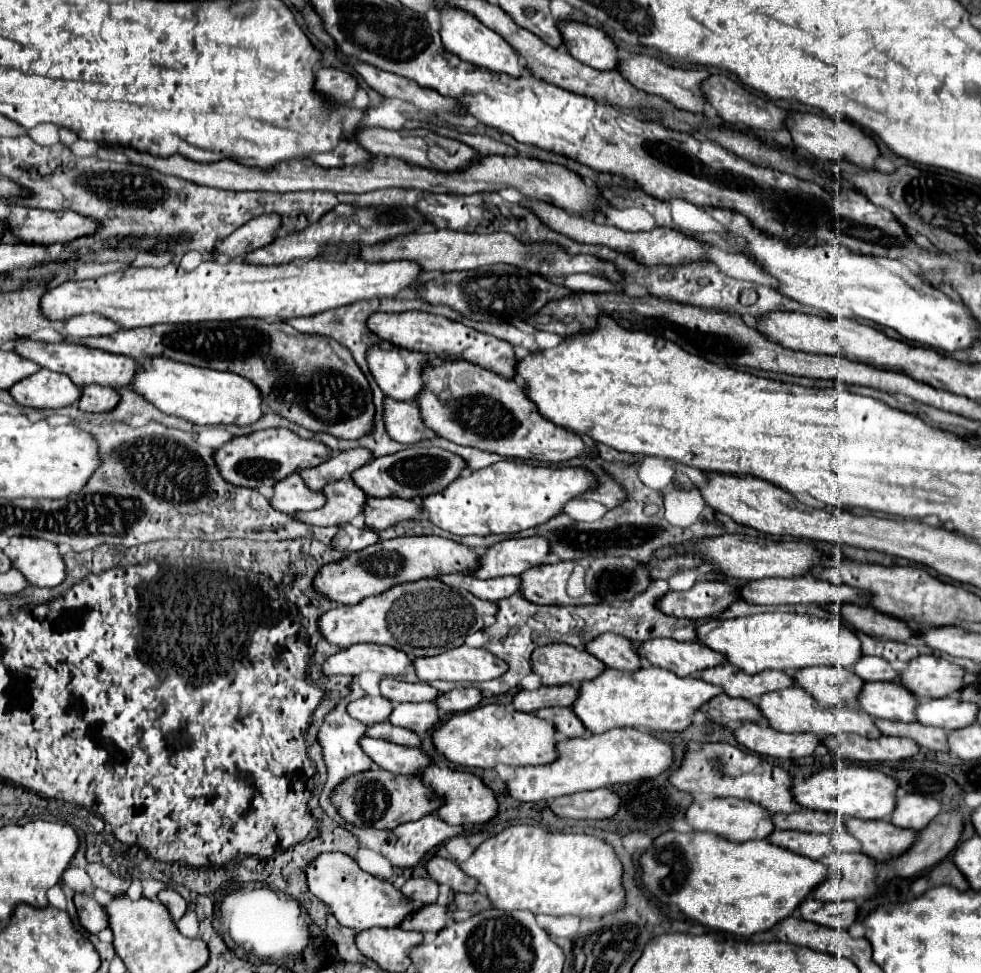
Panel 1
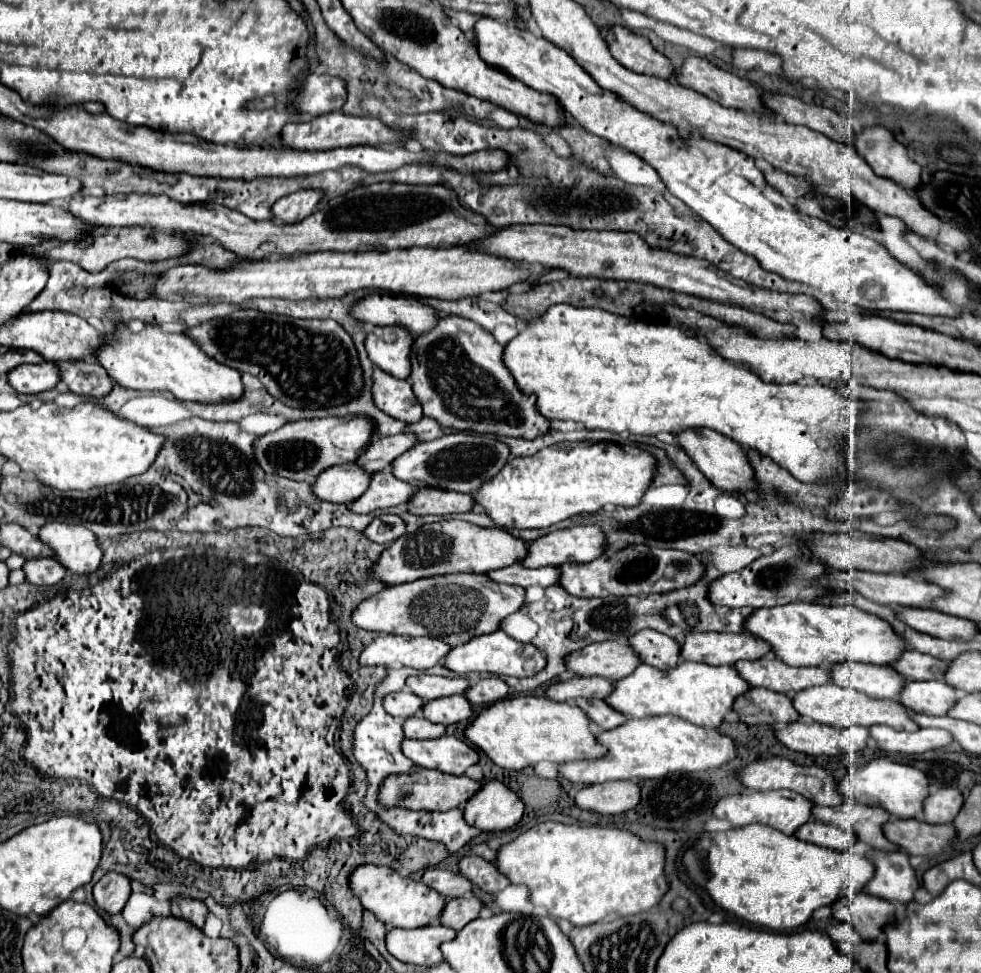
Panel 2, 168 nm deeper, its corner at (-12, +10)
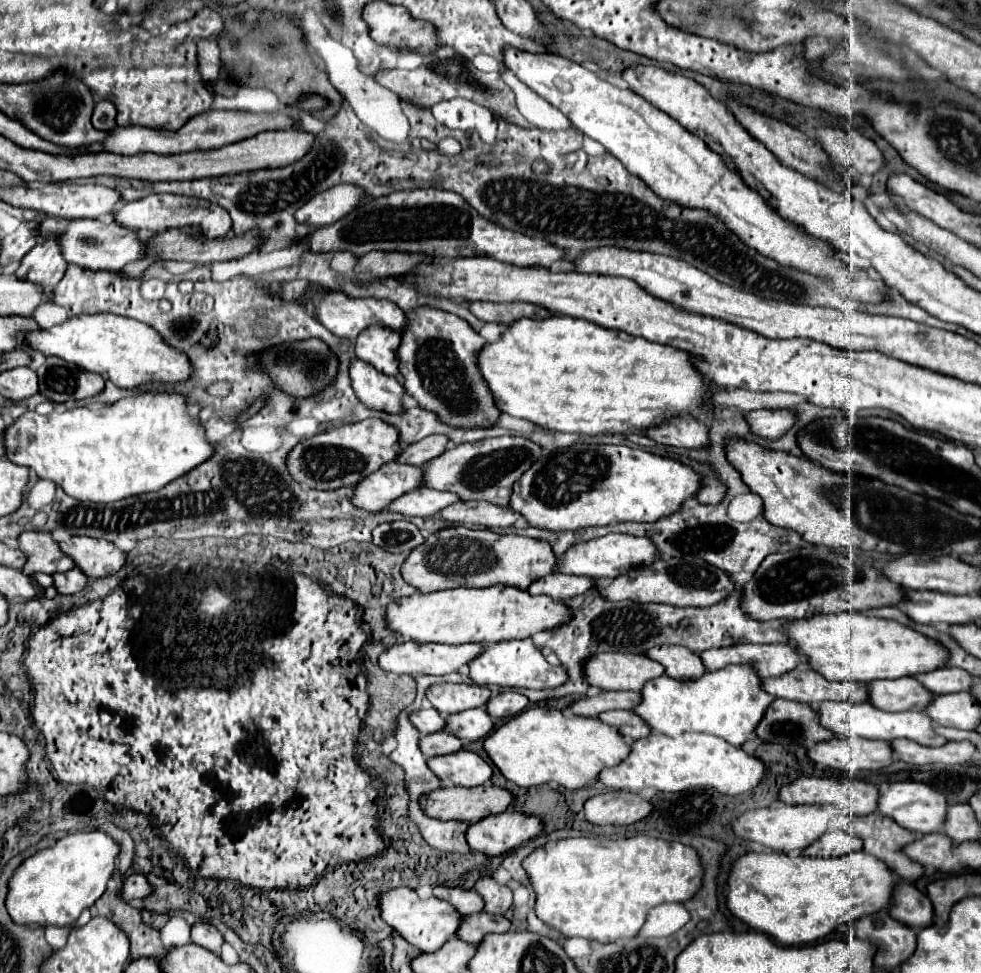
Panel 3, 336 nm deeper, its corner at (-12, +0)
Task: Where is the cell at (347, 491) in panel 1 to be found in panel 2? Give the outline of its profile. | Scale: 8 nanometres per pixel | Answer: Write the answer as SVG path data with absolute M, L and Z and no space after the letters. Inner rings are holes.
M379 471L373 473L373 485L369 485L369 489L357 501L349 503L349 509L355 513L373 513L395 505L405 505L417 491L419 487L409 485L391 473Z

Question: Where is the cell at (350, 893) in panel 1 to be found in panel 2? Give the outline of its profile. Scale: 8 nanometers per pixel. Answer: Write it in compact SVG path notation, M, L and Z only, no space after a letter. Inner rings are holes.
M377 865L357 867L351 873L351 889L367 911L373 911L377 919L385 921L389 927L399 927L399 929L417 929L431 925L441 917L447 903L445 897L441 897L435 889L425 887L421 881L399 875L395 869Z

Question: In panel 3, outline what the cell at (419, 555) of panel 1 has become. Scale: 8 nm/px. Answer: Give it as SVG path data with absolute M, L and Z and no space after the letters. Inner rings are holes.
M445 527L425 539L421 547L415 547L405 563L401 565L403 579L413 585L421 593L441 591L441 589L453 589L453 587L491 587L491 585L511 585L517 589L529 587L531 581L545 577L547 573L553 573L555 569L555 555L547 541L531 539L531 537L519 537L519 535L499 535L489 529L467 529L467 527Z

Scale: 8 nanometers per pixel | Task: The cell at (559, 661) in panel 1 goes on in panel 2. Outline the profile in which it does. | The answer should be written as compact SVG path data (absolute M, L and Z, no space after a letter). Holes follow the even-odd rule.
M617 641L591 643L585 649L571 653L567 659L569 671L585 677L605 677L619 681L641 665L641 657L627 645Z

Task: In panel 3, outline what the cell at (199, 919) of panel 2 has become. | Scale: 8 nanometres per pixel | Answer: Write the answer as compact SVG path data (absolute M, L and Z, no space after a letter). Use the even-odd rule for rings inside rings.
M197 921L191 925L191 941L195 945L201 945L201 947L213 951L213 953L219 953L223 937L213 925L209 925L205 921Z

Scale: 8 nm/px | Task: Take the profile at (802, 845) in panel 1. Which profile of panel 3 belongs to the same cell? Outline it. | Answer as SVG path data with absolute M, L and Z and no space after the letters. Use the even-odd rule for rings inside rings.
M827 831L817 839L813 845L809 845L803 855L809 857L841 857L853 851L861 851L863 843L857 835L849 835L845 831Z

